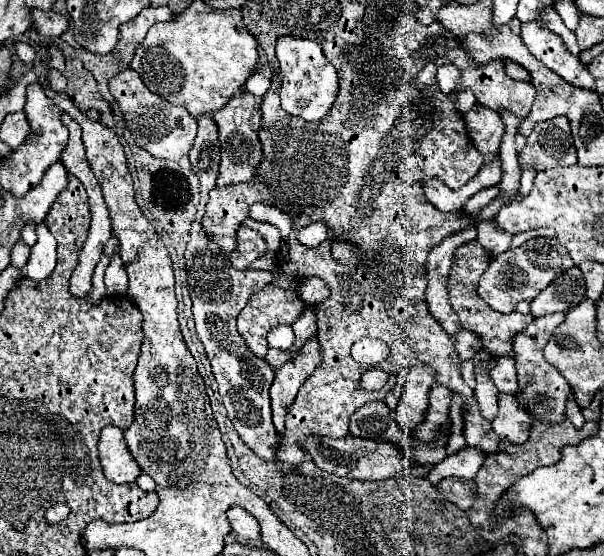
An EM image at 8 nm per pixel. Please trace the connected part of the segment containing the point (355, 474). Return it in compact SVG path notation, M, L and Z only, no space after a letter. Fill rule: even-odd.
M308 436L302 442L302 448L312 456L320 470L356 480L386 480L386 476L394 476L398 470L406 468L404 456L398 452L398 448L376 440L330 440L322 436Z

